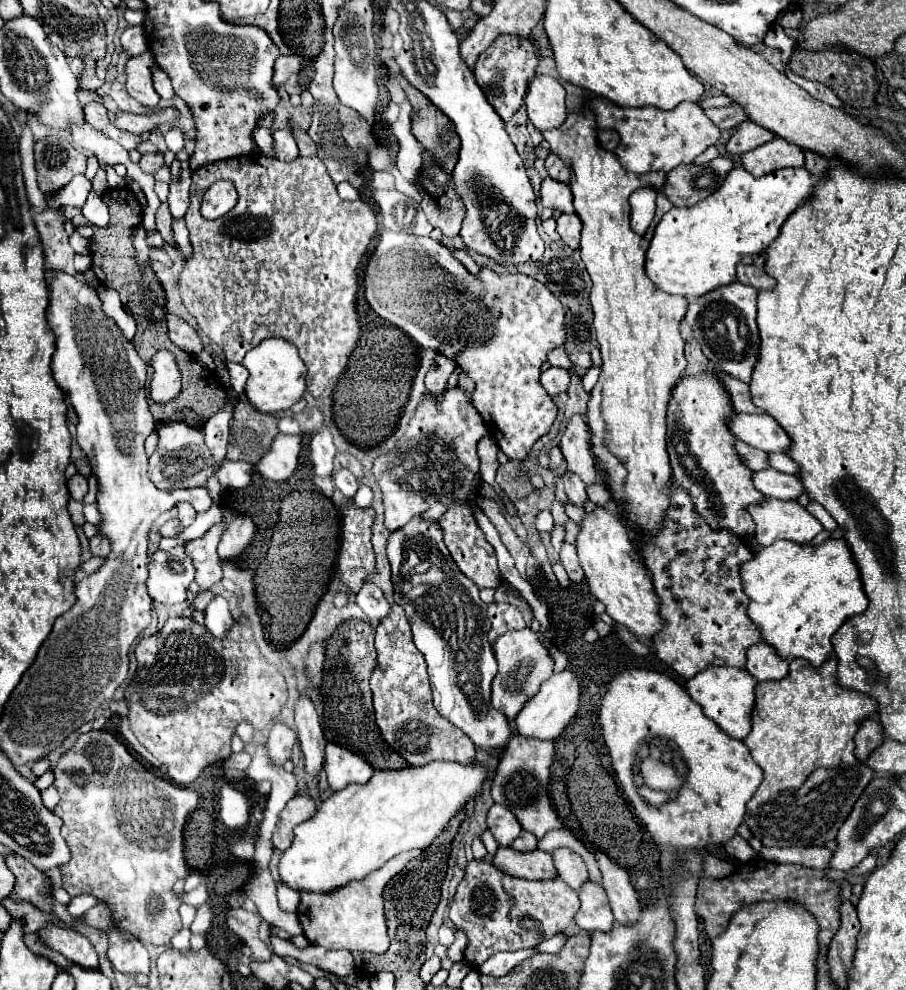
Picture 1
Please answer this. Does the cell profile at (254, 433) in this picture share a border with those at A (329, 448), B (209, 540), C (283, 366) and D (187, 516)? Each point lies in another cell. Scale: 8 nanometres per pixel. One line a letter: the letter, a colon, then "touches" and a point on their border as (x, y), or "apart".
A: apart
B: apart
C: touches (257, 408)
D: apart

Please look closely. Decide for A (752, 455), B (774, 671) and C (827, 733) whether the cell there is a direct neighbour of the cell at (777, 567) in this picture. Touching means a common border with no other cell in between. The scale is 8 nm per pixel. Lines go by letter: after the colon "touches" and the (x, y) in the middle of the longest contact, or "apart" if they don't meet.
A: apart
B: touches (775, 650)
C: touches (810, 662)

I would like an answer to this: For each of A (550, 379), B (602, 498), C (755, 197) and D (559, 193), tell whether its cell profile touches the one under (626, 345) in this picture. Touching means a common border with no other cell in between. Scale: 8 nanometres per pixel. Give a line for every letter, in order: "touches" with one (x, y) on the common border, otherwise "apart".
A: apart
B: touches (609, 491)
C: touches (655, 283)
D: touches (572, 197)

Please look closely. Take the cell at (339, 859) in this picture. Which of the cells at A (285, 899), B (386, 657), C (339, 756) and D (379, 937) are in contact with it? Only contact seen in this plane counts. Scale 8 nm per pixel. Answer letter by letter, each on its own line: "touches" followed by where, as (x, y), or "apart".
A: touches (288, 885)
B: touches (442, 759)
C: touches (356, 783)
D: touches (360, 878)

